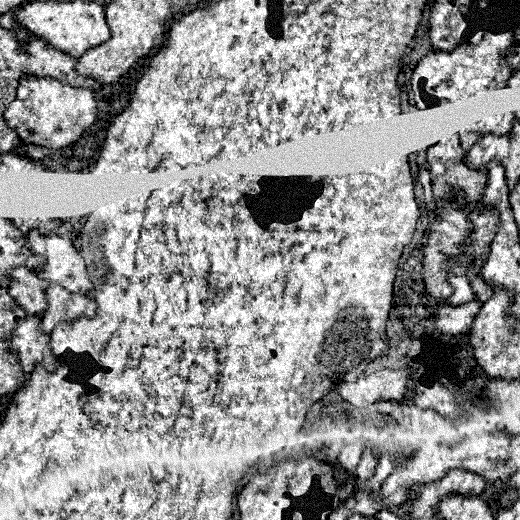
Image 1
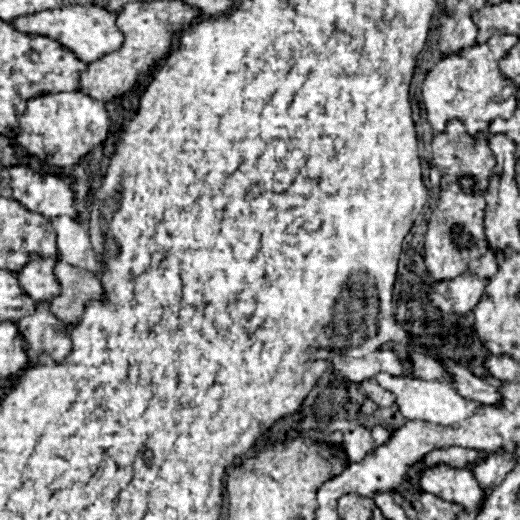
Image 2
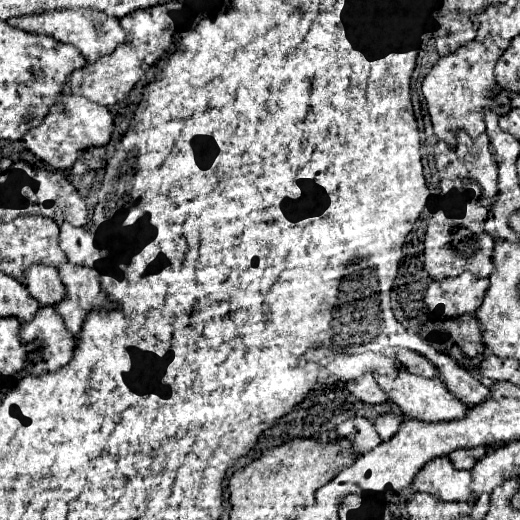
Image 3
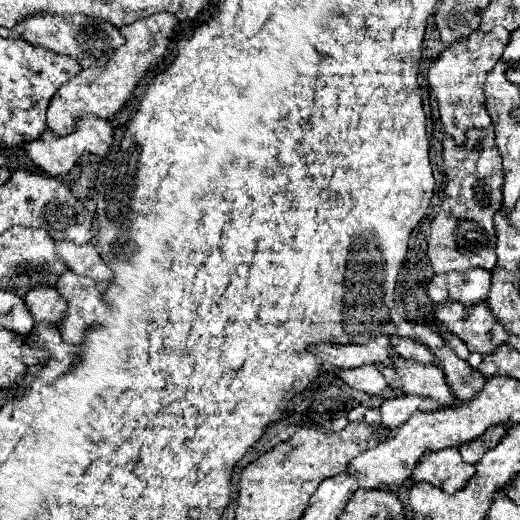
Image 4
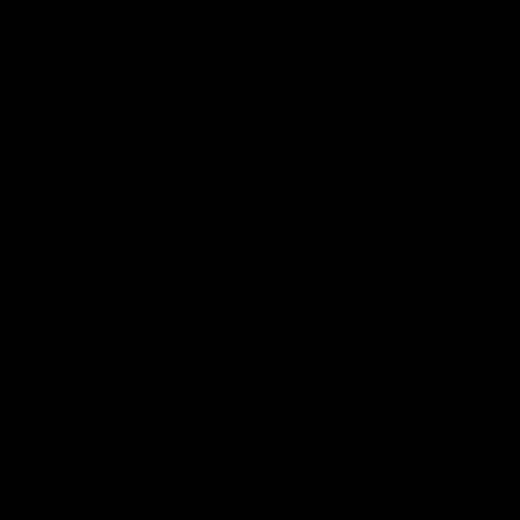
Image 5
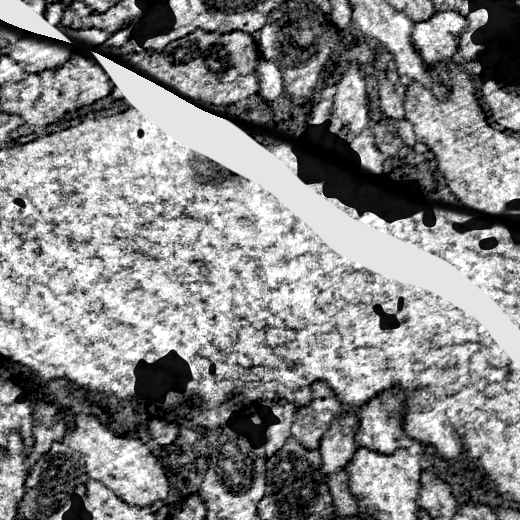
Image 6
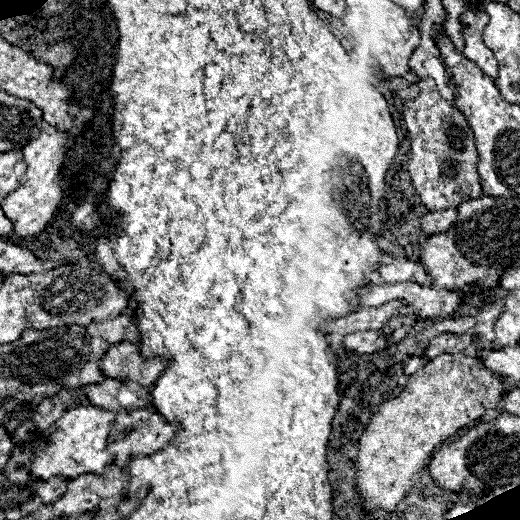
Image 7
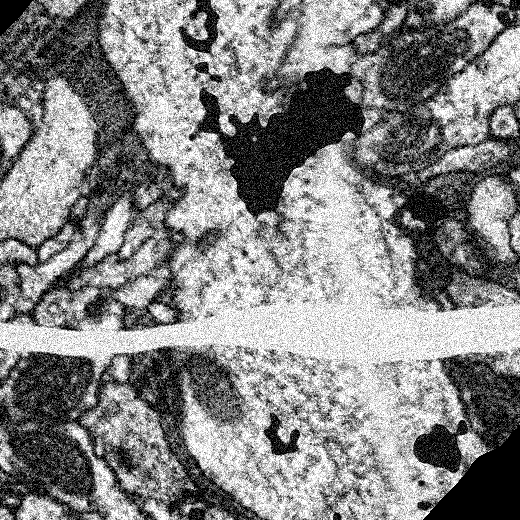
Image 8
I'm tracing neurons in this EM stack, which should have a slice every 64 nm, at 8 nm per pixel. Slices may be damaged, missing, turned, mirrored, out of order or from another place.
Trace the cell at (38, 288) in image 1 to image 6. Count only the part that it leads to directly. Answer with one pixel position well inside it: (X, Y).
(337, 448)

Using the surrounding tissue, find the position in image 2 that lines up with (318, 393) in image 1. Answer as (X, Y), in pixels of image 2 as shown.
(323, 368)

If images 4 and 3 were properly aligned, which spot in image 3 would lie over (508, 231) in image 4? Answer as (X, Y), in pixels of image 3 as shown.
(503, 240)

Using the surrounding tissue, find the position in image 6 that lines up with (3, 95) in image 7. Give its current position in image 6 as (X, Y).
(30, 482)

